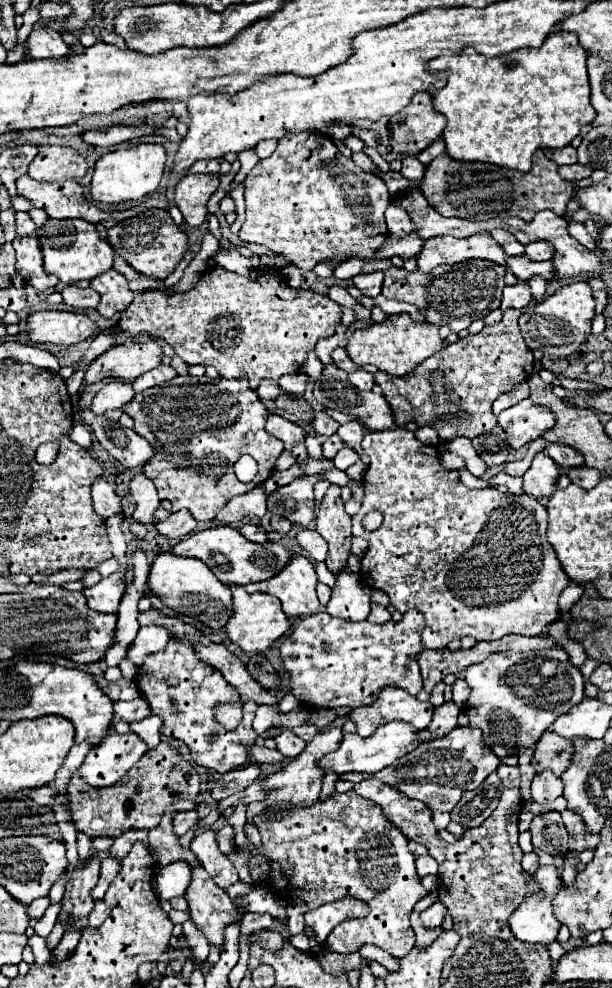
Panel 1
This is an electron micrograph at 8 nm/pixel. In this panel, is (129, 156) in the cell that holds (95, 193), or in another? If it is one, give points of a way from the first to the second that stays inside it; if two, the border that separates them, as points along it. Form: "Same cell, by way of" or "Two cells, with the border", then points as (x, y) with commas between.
Same cell, by way of (115, 179)

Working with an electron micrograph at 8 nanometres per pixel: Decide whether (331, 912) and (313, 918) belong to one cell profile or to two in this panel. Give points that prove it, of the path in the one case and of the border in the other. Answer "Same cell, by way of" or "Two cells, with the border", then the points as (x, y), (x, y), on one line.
Same cell, by way of (322, 912)

